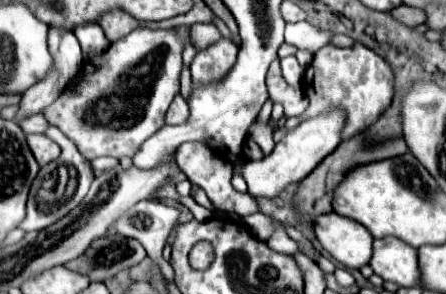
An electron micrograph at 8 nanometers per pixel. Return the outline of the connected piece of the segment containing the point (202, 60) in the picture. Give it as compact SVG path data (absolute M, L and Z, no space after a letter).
M225 37L209 45L207 49L197 51L191 63L193 81L207 83L207 81L217 81L225 77L237 59L237 51L239 47L231 39L225 39Z

